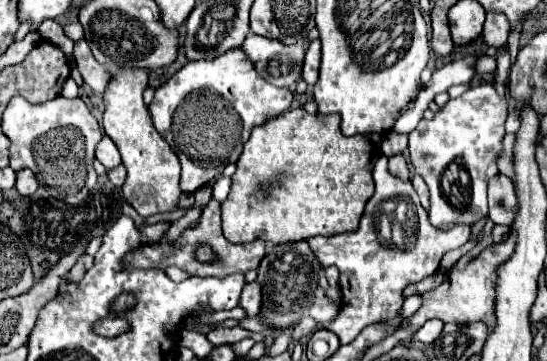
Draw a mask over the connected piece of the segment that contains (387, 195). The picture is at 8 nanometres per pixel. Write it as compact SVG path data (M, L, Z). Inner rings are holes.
M379 157L373 167L373 181L375 181L375 193L365 205L365 213L361 217L361 225L355 233L335 235L335 237L311 237L307 239L313 255L321 263L321 267L337 267L339 269L339 285L341 285L341 313L337 319L333 319L327 329L333 331L339 337L341 345L349 345L367 325L373 325L377 321L387 321L397 317L403 295L401 291L417 283L429 275L433 275L439 267L441 257L461 247L471 237L469 225L457 225L451 229L437 229L429 223L427 211L421 207L417 193L411 185L411 181L399 181L387 171L387 159ZM387 201L387 215L397 215L395 211L401 207L401 215L407 215L403 221L397 221L403 227L401 231L401 243L395 243L391 237L383 237L379 233L379 213L377 209Z

